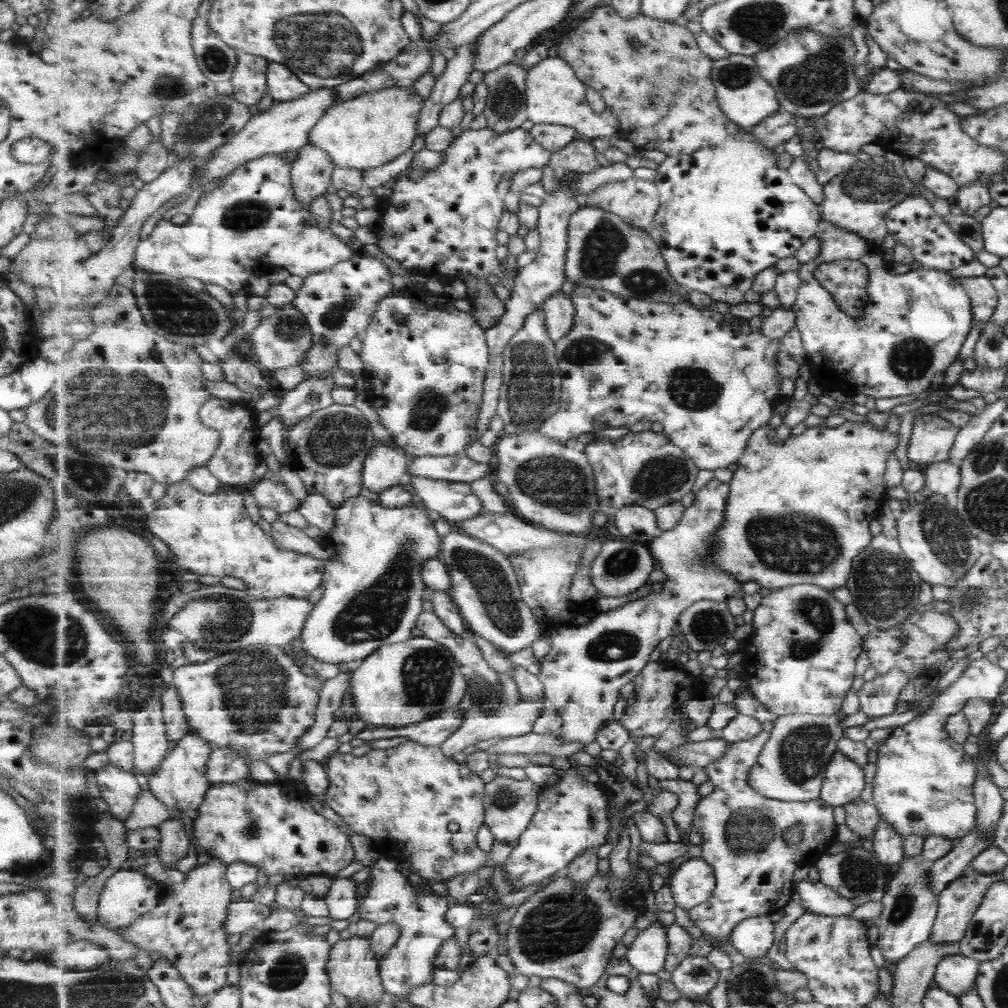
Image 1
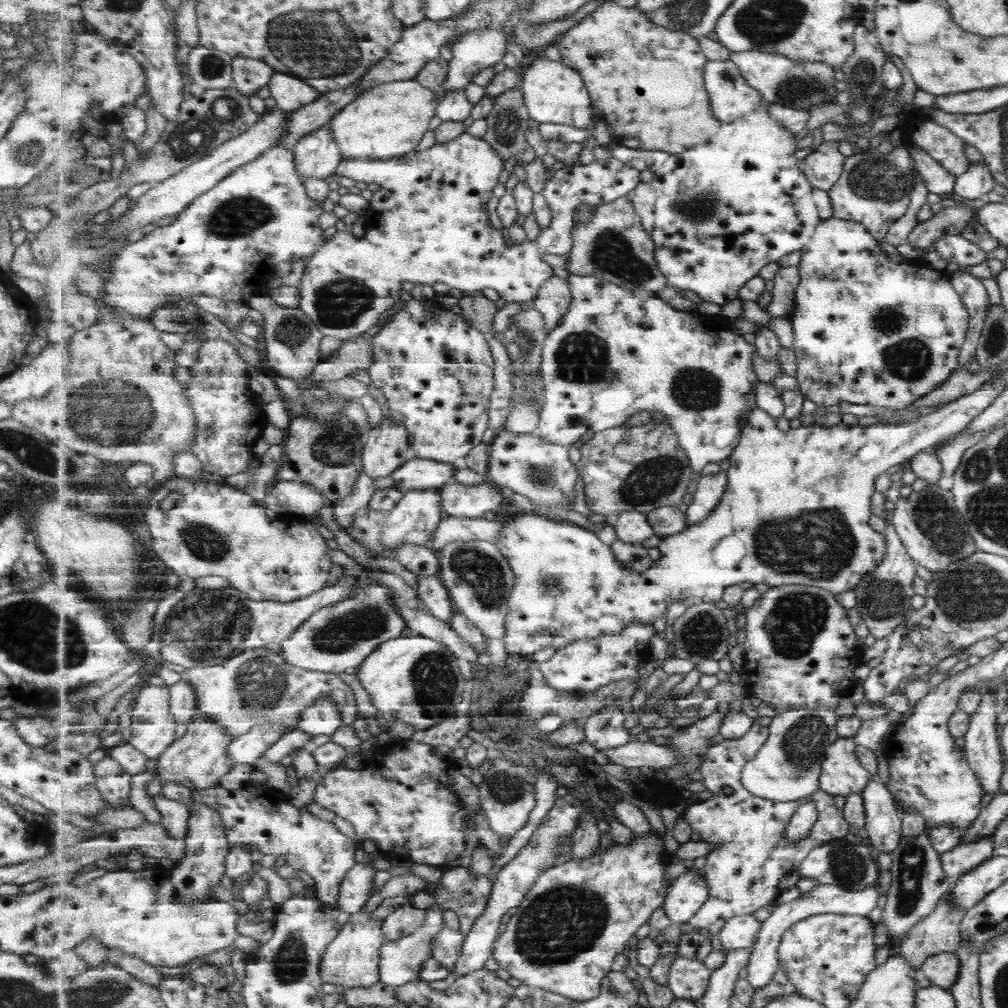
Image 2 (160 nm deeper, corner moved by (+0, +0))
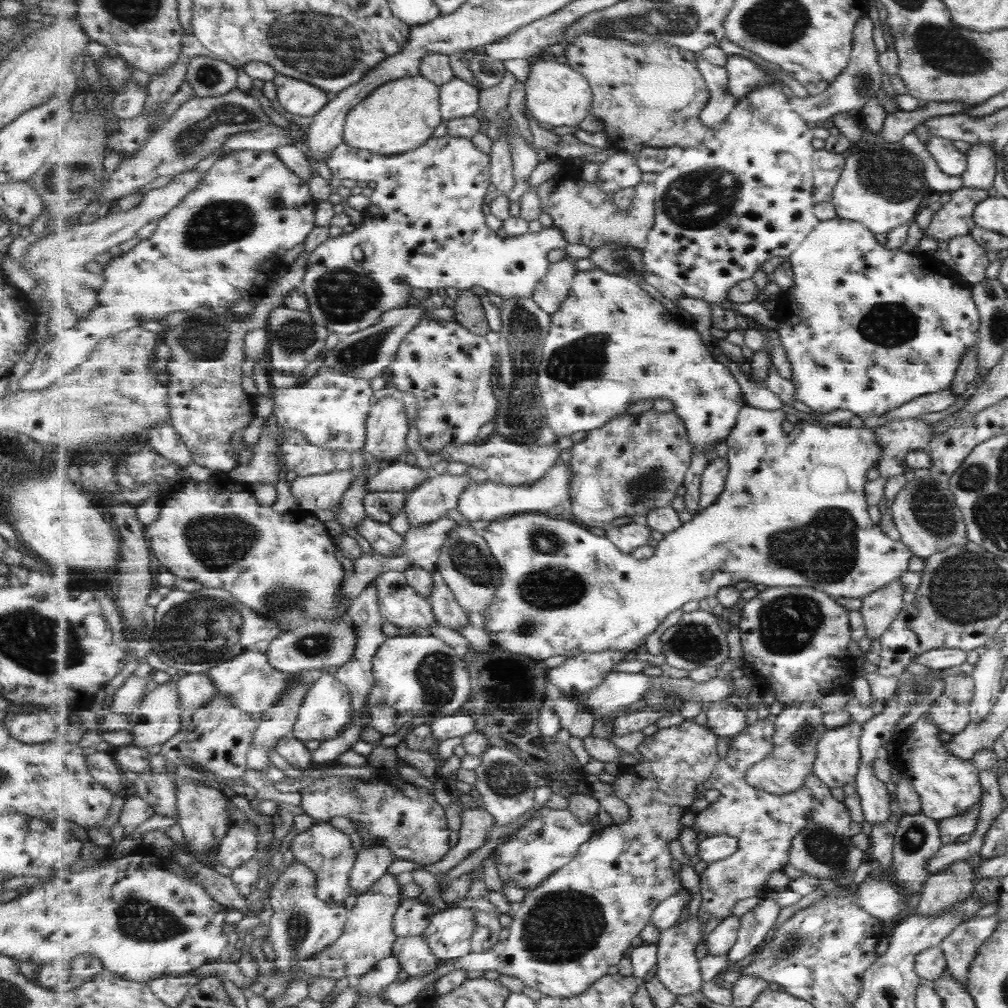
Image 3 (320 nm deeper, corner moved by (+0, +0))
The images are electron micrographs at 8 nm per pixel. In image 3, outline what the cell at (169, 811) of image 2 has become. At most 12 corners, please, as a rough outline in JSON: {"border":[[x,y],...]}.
{"border":[[129,771],[136,794],[157,814],[178,820],[170,774]]}

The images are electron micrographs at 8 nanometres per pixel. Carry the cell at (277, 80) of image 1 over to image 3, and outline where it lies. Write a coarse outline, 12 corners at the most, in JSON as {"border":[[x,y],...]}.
{"border":[[278,75],[279,104],[291,115],[315,117],[330,94],[303,79]]}

